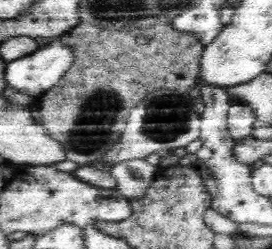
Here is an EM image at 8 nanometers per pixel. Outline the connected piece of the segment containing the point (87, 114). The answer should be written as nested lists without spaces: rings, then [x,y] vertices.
[[[172,21],[146,29],[107,30],[81,22],[60,36],[61,42],[73,47],[75,60],[72,67],[61,76],[57,85],[47,89],[38,98],[38,110],[45,129],[65,145],[69,161],[78,167],[91,166],[120,139],[123,125],[132,107],[141,103],[147,94],[159,89],[180,89],[190,92],[197,78],[201,55],[205,47],[195,34],[173,30]]]

